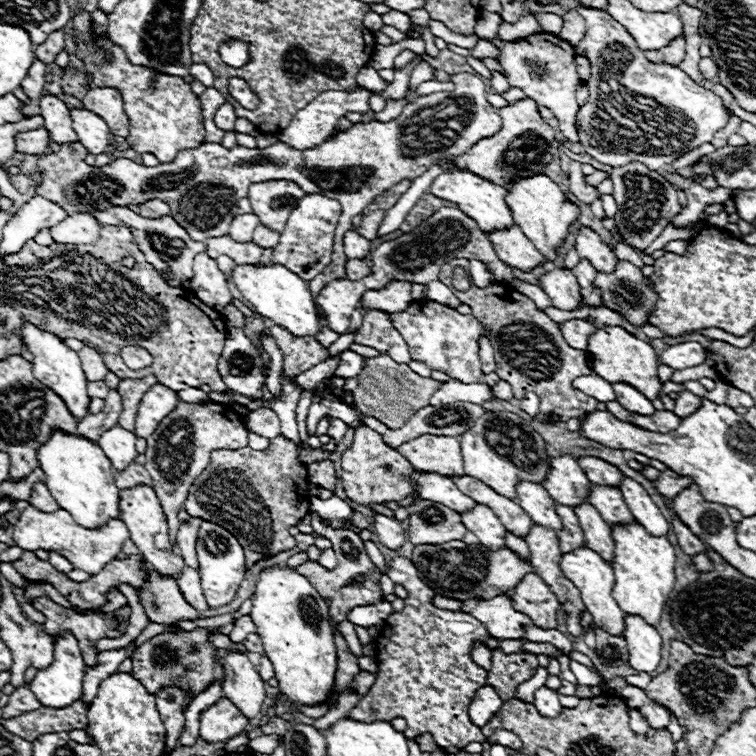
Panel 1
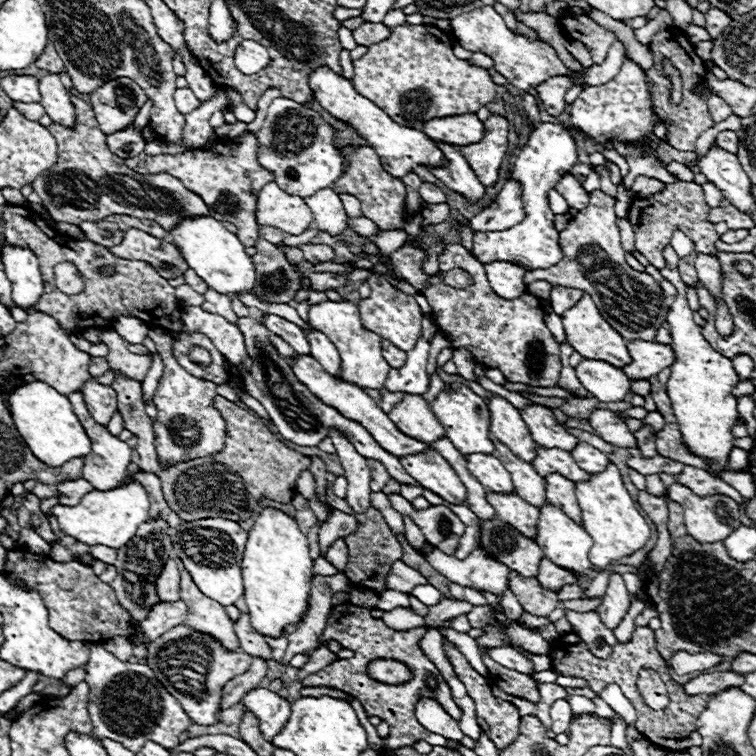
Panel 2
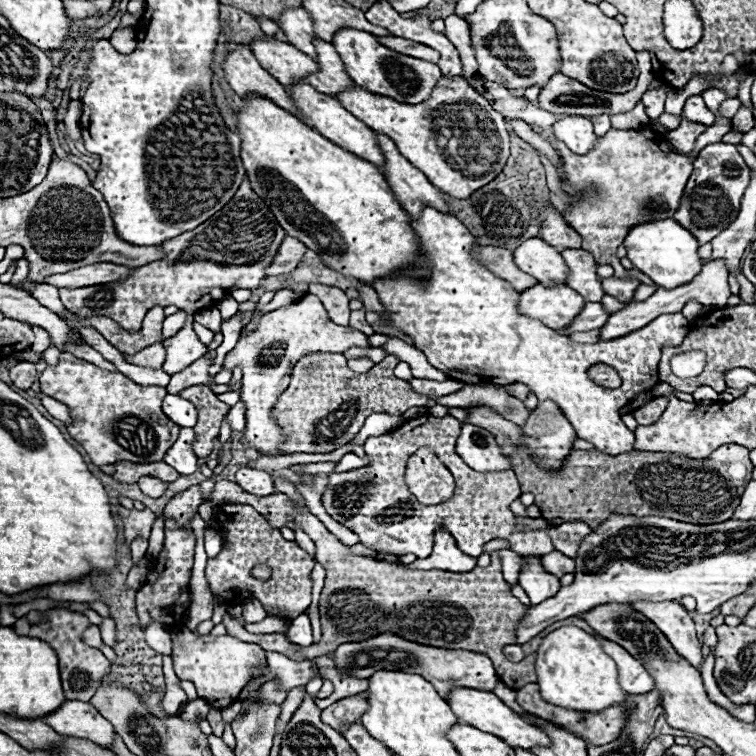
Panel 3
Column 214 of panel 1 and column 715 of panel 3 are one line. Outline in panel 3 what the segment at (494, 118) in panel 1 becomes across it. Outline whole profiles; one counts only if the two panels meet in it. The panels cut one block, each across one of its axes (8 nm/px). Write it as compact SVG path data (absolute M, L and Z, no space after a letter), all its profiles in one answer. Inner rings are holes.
M724 142L708 144L700 150L694 162L694 172L684 188L682 204L676 210L674 218L696 236L698 244L706 244L736 220L736 214L740 210L740 198L748 184L750 168L744 164L744 158L736 150L736 146Z

